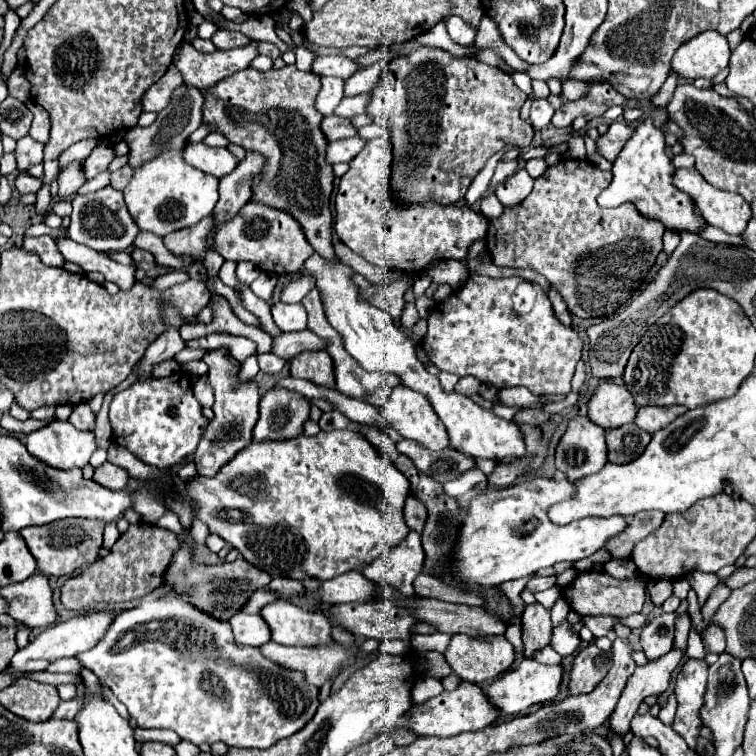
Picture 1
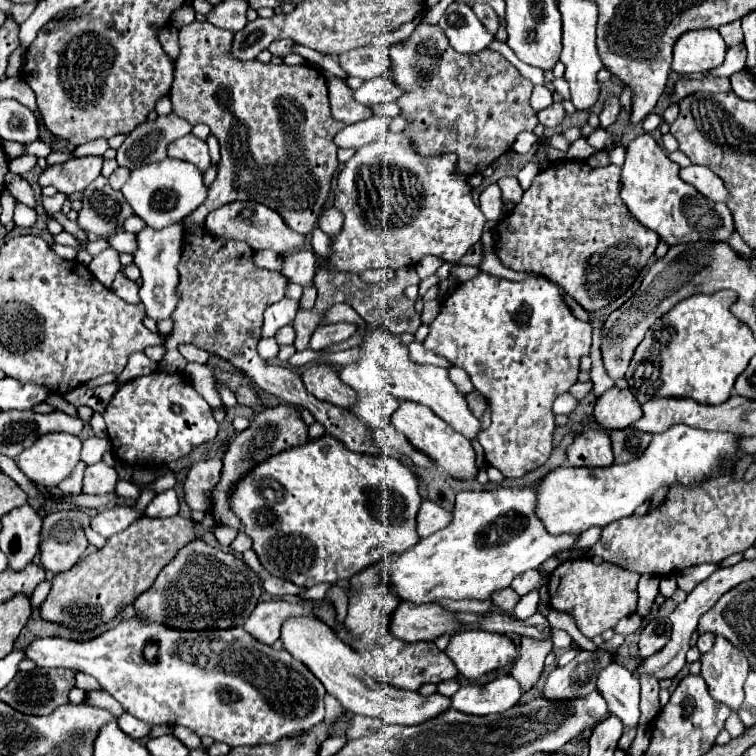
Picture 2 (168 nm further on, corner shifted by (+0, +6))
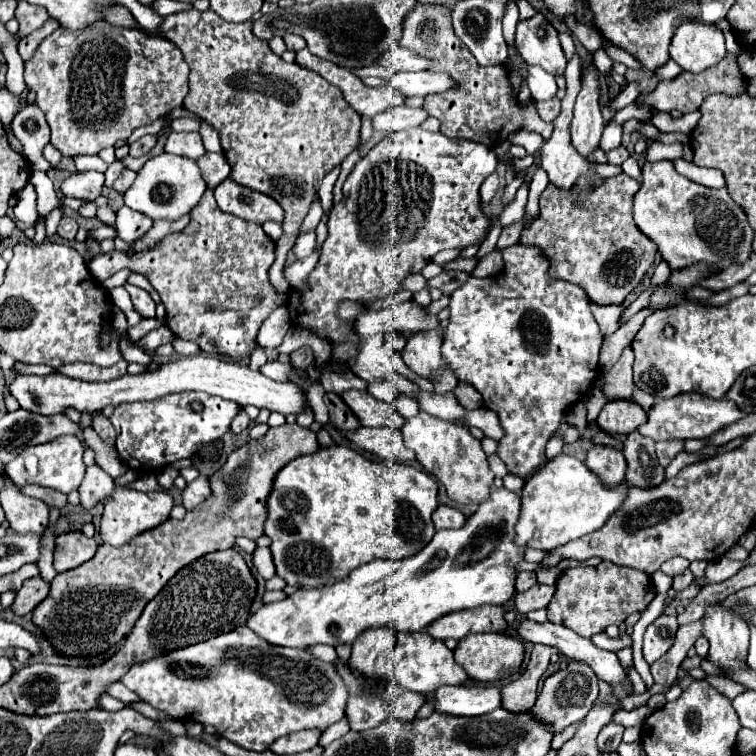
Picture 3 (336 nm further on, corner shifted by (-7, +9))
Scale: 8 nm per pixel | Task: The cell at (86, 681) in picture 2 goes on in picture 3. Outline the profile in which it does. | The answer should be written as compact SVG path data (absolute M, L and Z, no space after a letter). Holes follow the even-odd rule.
M113 681L111 685L107 685L107 693L123 703L133 703L133 701L139 701L139 697L135 697L135 693L131 693L123 683L119 681Z

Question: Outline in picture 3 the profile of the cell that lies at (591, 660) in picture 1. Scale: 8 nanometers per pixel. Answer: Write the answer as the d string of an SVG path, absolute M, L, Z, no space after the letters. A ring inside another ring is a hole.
M569 661L567 669L561 669L555 675L545 679L543 689L537 697L531 713L535 713L541 721L547 721L549 725L555 725L555 733L559 733L561 729L583 719L589 713L593 701L597 699L597 693L599 693L599 683L597 683L593 669L581 661Z

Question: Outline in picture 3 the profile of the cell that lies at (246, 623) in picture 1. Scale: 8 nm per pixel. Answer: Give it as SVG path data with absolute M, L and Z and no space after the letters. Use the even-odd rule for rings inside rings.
M504 486L496 488L487 501L479 505L479 509L467 519L461 529L439 529L431 543L425 545L417 555L389 561L375 559L359 569L353 569L349 577L335 585L327 585L321 589L299 589L297 593L285 597L277 603L263 605L257 613L253 613L247 621L247 627L253 629L259 637L263 637L271 645L281 647L307 647L317 643L337 645L337 643L353 643L353 639L369 627L393 625L397 631L423 631L431 621L439 619L445 613L473 609L479 605L503 605L515 595L515 579L519 573L519 563L525 561L527 545L515 543L515 523L521 515L521 499L507 491ZM331 627L337 627L337 633L331 633Z

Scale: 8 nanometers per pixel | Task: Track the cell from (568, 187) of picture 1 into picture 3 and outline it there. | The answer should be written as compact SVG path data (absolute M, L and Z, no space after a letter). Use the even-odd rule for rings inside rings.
M619 173L597 187L579 191L547 185L539 217L523 229L521 243L539 247L549 261L549 277L581 285L597 305L621 305L653 265L657 245L643 235L631 215L631 197L639 181Z

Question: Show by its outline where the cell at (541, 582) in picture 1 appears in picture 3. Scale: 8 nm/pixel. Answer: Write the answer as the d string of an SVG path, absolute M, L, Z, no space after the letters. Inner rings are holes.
M521 571L519 577L517 577L517 583L515 583L517 593L523 593L525 589L533 587L535 583L537 583L537 573L535 571Z

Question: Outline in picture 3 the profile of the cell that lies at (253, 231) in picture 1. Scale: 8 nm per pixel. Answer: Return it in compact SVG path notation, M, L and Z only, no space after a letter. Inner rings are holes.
M225 179L219 187L215 187L215 199L221 211L237 215L243 221L257 225L267 221L283 223L283 209L275 199L251 189L243 189L241 185L231 183L231 179Z

